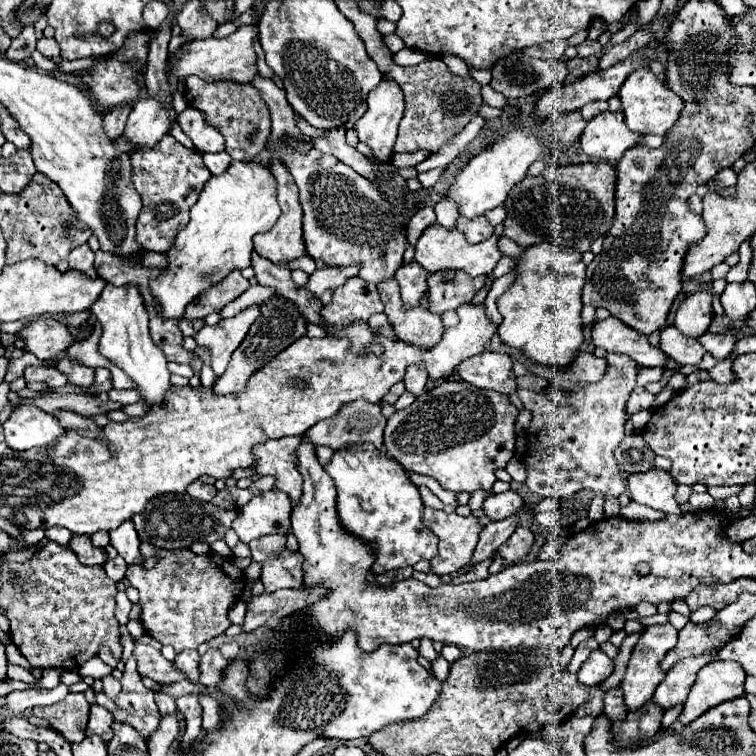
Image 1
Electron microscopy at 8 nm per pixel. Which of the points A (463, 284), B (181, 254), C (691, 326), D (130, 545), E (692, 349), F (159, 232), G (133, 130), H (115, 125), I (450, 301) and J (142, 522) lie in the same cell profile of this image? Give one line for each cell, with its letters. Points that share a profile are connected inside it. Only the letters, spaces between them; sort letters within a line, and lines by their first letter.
A I
B
C
D
E
F
G
H
J

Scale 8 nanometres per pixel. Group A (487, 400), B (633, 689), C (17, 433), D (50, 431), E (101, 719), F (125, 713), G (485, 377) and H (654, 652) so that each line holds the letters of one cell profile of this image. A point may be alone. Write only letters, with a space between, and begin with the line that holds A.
A
B H
C D
E
F
G

